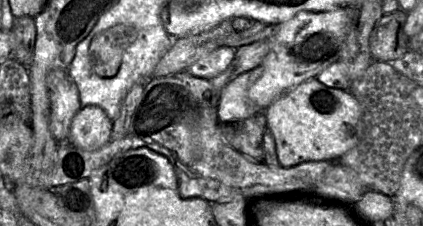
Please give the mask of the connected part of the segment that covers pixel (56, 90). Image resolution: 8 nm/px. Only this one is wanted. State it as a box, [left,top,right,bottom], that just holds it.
[49,77,81,142]

